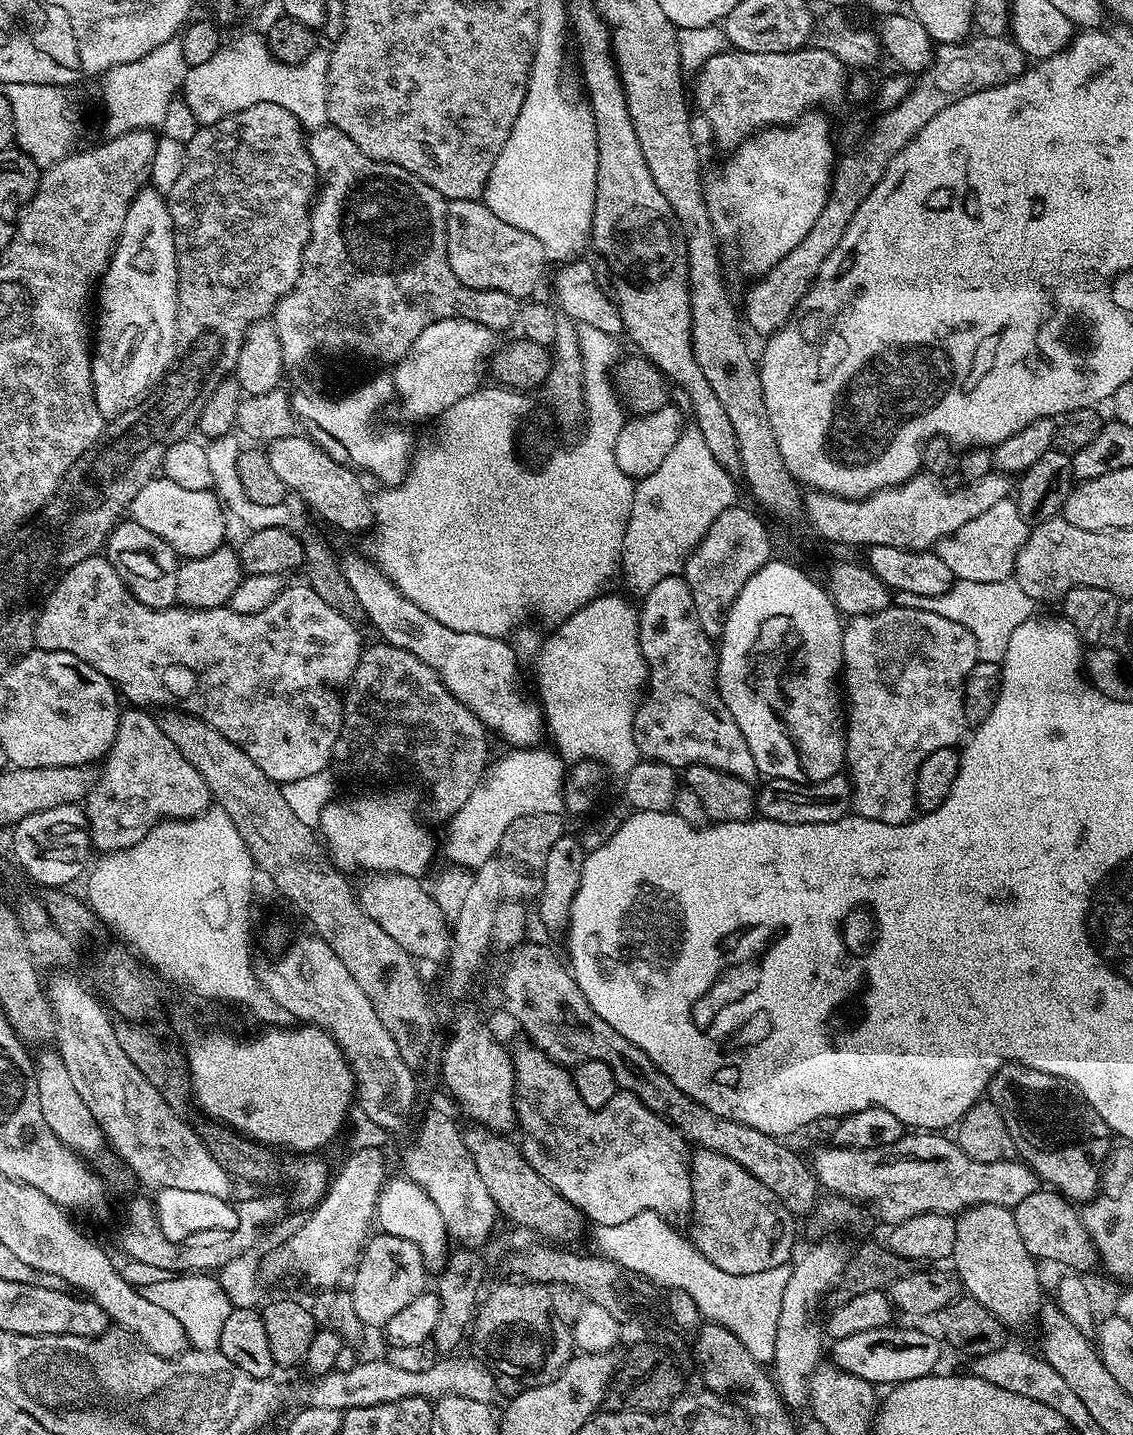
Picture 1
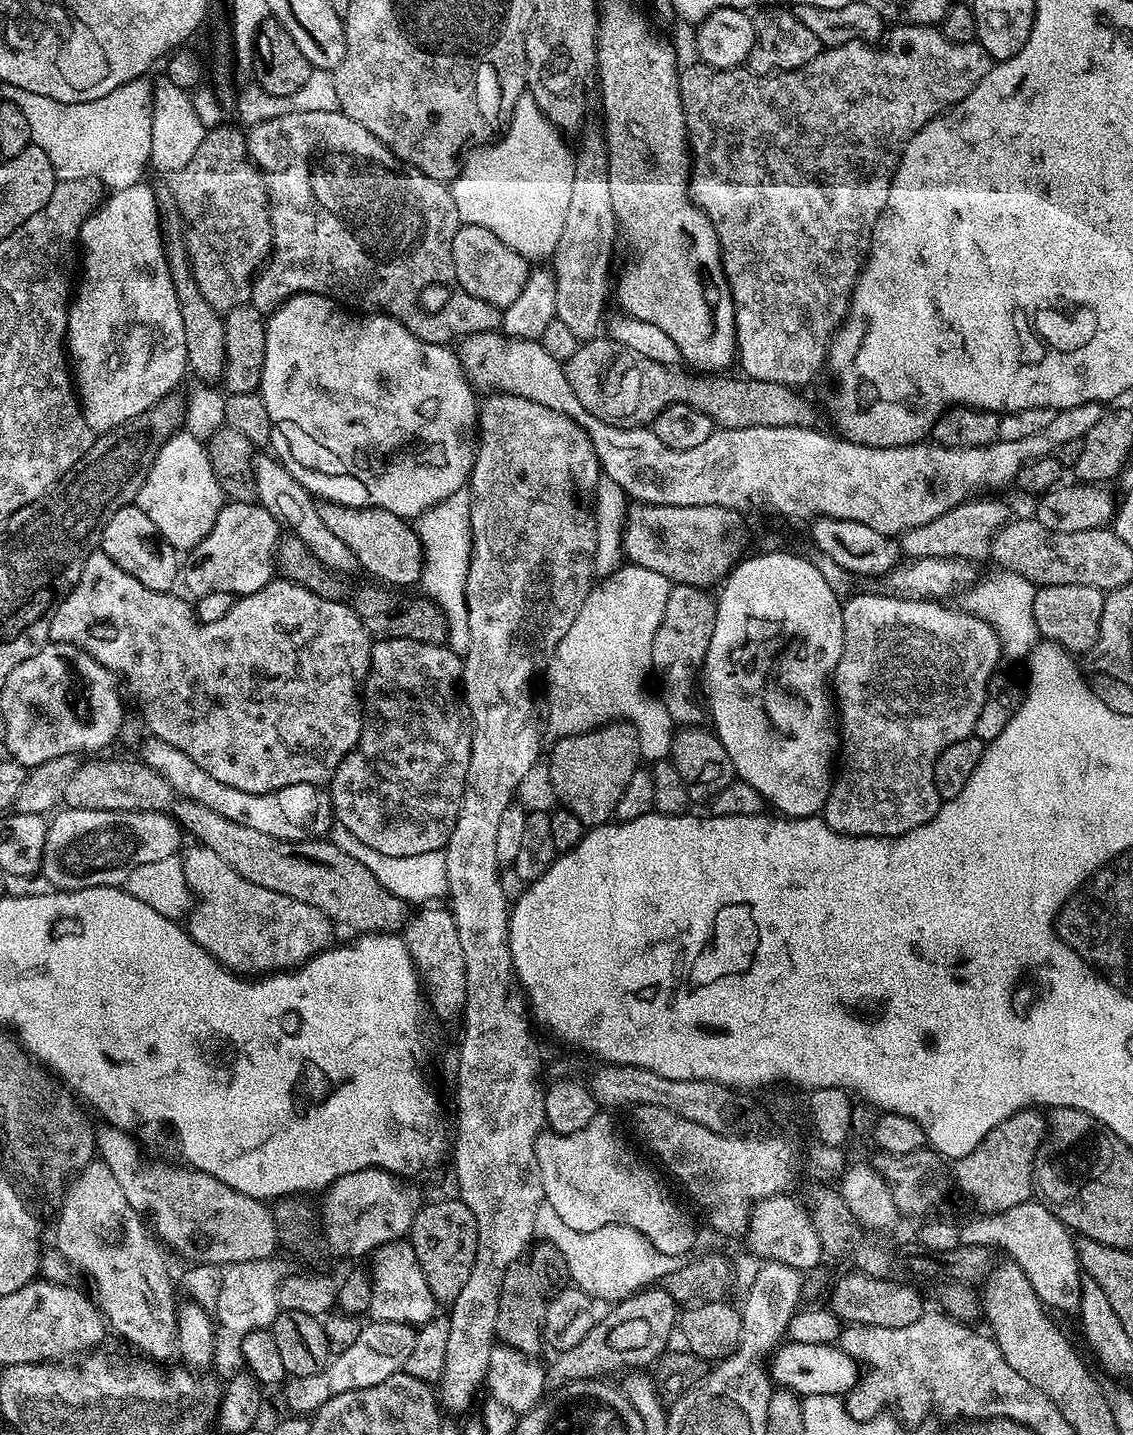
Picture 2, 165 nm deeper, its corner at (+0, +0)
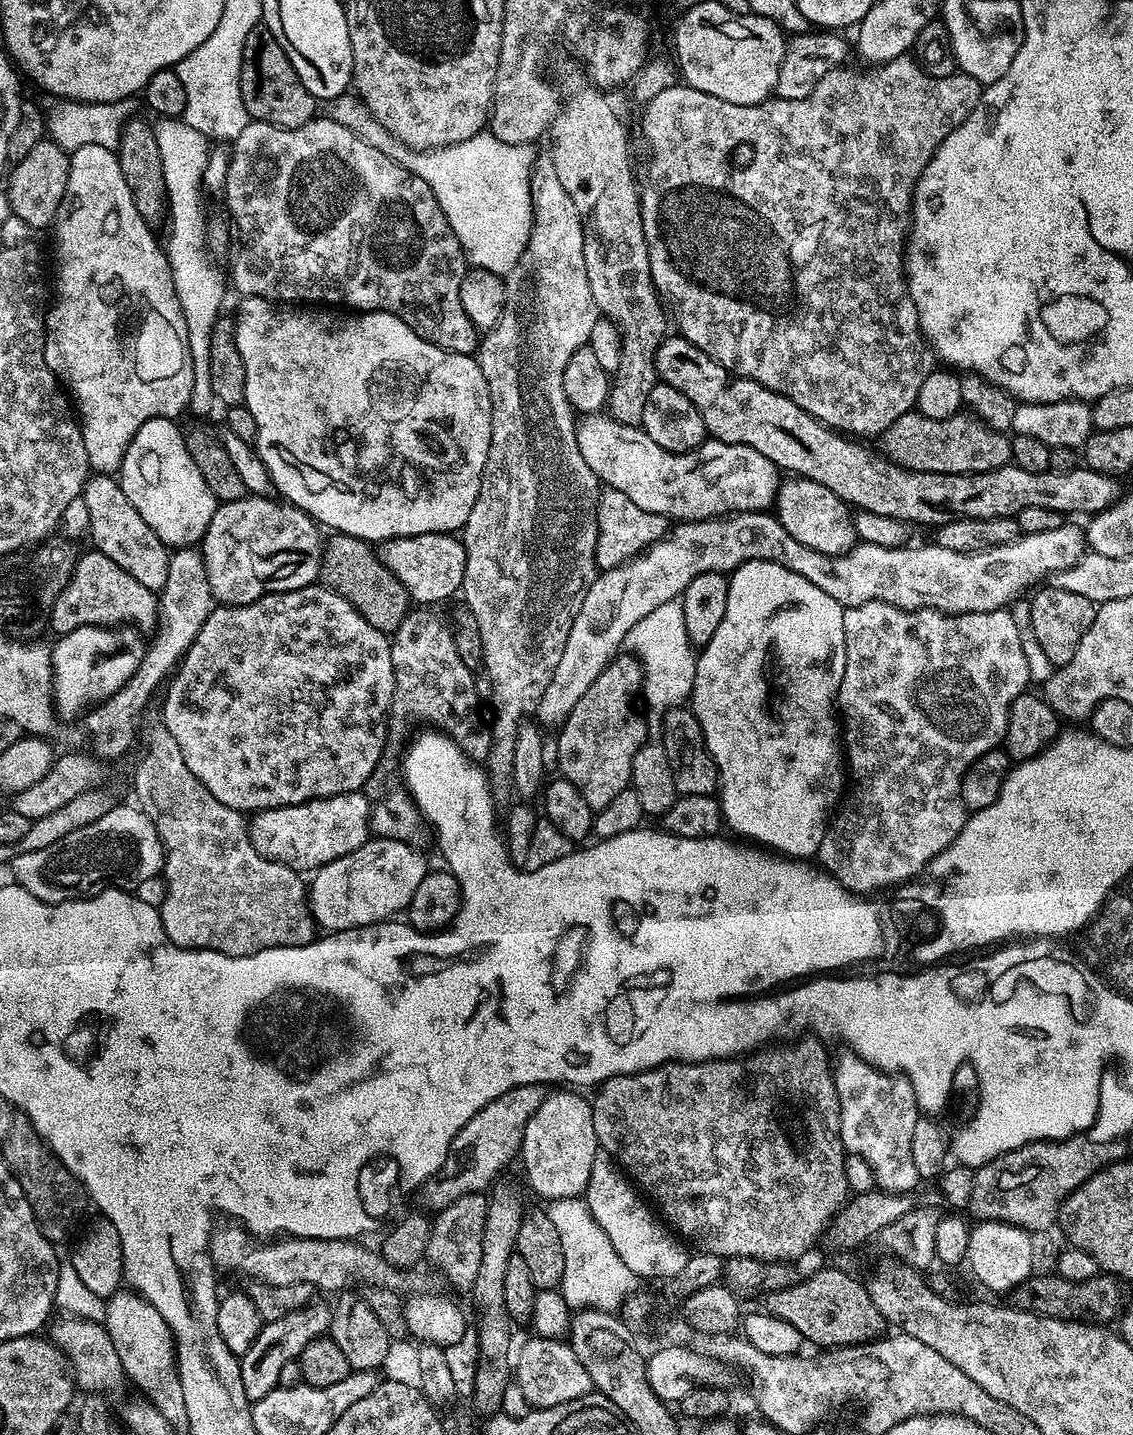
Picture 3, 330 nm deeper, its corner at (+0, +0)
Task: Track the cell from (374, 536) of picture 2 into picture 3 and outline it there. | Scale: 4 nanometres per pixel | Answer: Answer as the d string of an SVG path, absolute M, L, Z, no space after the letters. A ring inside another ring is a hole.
M417 532L413 536L393 536L385 539L378 548L380 560L402 582L409 597L416 602L444 600L450 593L461 589L464 577L463 547L455 535L447 532Z

